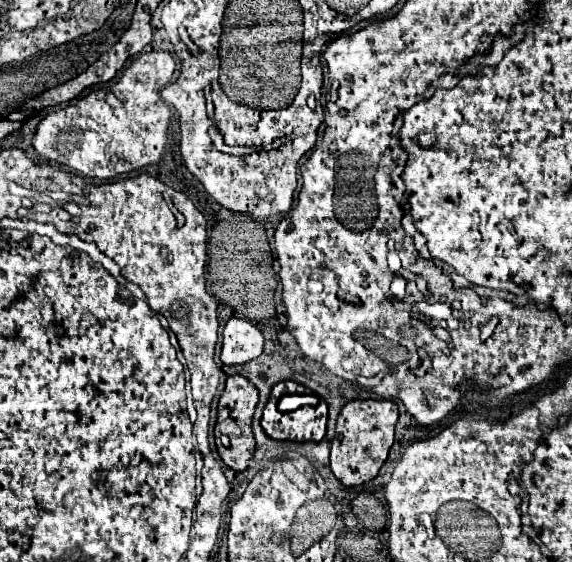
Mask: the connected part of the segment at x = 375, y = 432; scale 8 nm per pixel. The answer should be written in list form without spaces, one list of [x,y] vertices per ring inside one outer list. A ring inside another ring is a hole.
[[[350,401],[338,415],[336,437],[332,441],[330,469],[342,485],[362,485],[374,479],[388,457],[394,443],[394,427],[398,421],[398,407],[392,401]]]

